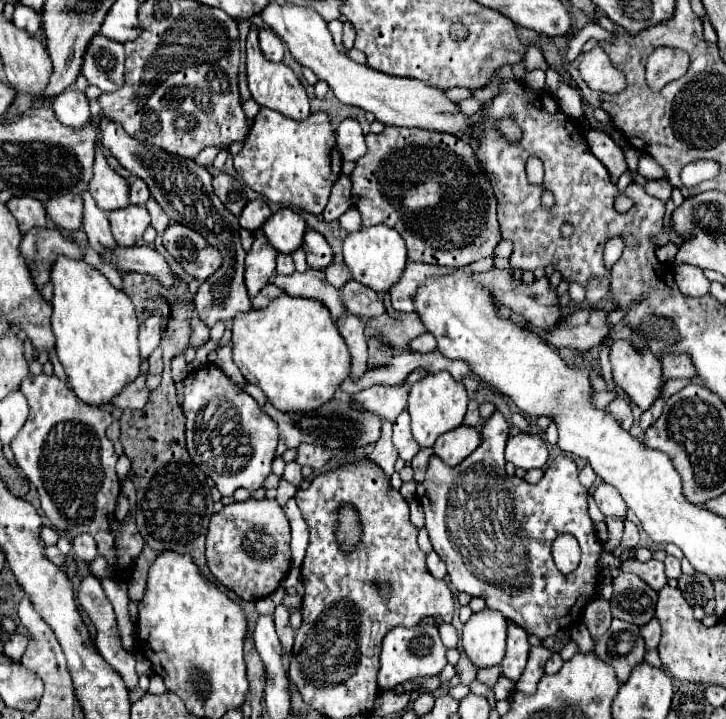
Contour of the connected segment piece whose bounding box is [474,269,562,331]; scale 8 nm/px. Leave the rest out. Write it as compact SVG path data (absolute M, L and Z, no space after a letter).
M490 269L486 273L476 273L474 279L492 289L498 307L500 305L510 307L514 313L520 313L532 327L538 327L542 331L550 331L556 323L562 321L560 295L558 295L556 289L552 289L546 275L542 275L540 279L534 279L534 283L522 283L522 281L516 281L512 277L512 273L506 271L506 269Z

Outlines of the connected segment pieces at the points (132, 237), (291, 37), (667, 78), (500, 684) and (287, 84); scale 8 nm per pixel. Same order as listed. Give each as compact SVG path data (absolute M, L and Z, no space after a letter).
M128 205L108 213L112 235L120 247L132 247L142 239L146 227L150 225L150 213L142 205Z
M270 1L260 17L288 45L292 57L302 67L312 69L318 79L330 85L338 101L374 113L376 119L382 121L384 125L420 127L428 131L452 133L456 137L466 137L466 139L476 137L476 133L480 131L478 123L470 121L470 117L458 109L458 101L448 99L442 89L420 83L418 79L384 75L368 65L358 65L352 59L348 59L346 53L336 49L332 33L326 27L326 21L320 15L316 15L316 11L308 11L308 7L296 7L288 1L282 5Z
M660 47L656 49L646 63L646 79L654 91L660 91L666 83L680 79L688 71L690 59L680 49Z
M500 675L498 681L496 681L496 685L494 685L494 691L496 691L496 689L498 689L498 693L500 693L500 699L508 699L510 693L514 691L514 683L512 683L510 679L506 679L504 675Z
M252 31L250 37L246 39L246 71L248 71L248 87L250 87L252 99L260 107L274 109L292 119L306 119L310 115L310 105L308 105L308 95L304 85L298 81L298 77L288 65L272 63L262 55L258 47L258 31Z

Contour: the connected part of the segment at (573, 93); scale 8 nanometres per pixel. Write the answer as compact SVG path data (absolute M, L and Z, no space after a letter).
M560 83L558 91L556 91L556 101L560 103L560 109L570 117L570 119L576 119L580 121L583 113L583 103L581 95L578 95L578 91L566 83Z

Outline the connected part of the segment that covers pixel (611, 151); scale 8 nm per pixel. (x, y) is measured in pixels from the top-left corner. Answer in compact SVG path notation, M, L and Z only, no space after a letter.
M590 129L586 133L586 139L588 139L588 149L602 161L602 165L608 169L610 177L614 181L618 181L620 175L628 171L628 165L626 165L622 149L612 141L610 135L600 133L600 131L592 131Z

